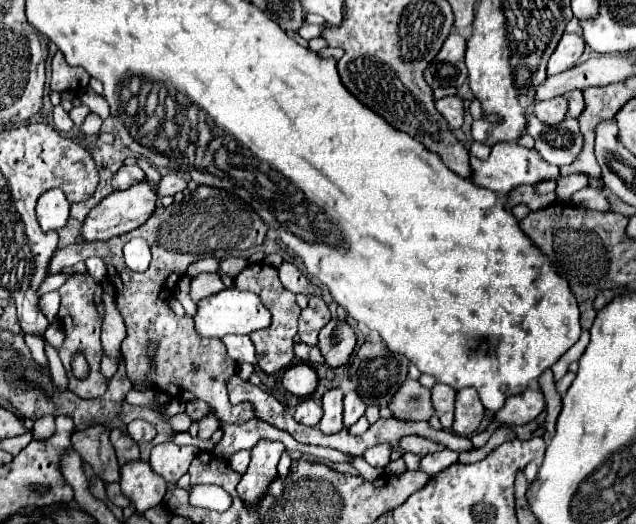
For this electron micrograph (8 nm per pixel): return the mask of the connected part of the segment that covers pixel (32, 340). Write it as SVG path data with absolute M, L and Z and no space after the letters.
M24 333L24 341L26 341L28 349L32 351L34 361L40 363L40 365L48 365L48 359L46 359L46 353L44 353L44 339L38 337L38 335L28 335L28 333Z

